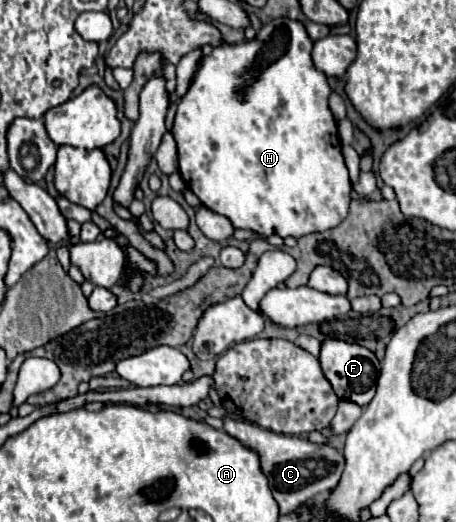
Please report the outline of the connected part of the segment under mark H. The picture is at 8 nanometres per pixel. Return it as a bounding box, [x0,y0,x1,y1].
[172,18,352,238]

